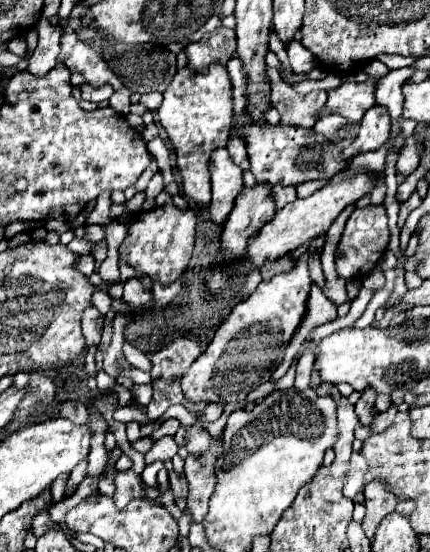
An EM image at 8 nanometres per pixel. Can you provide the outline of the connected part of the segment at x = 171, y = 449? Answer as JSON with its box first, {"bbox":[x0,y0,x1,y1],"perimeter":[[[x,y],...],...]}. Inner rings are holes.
{"bbox":[146,436,178,464],"perimeter":[[[165,436],[156,440],[152,450],[146,454],[146,464],[152,464],[157,460],[165,462],[166,460],[171,460],[178,452],[178,445],[171,436]]]}

